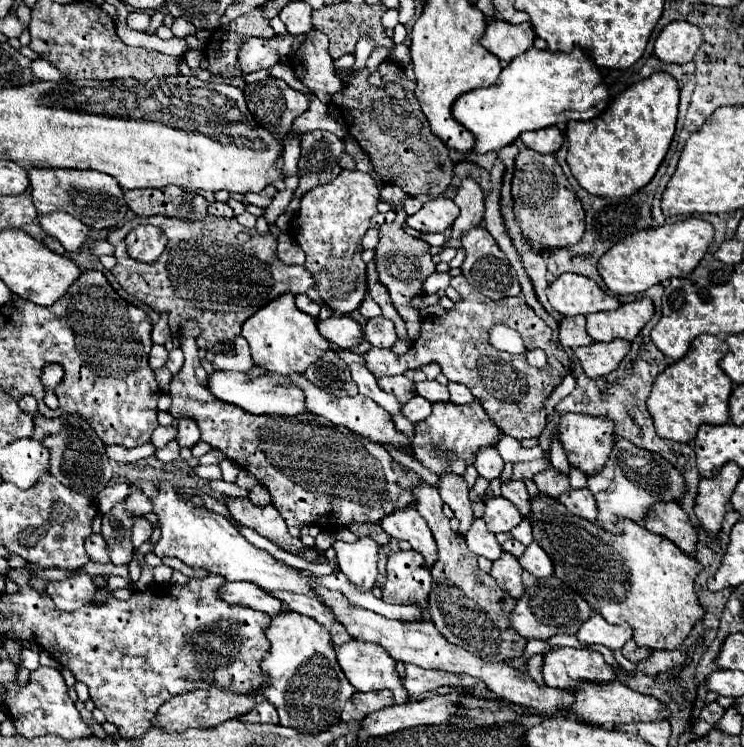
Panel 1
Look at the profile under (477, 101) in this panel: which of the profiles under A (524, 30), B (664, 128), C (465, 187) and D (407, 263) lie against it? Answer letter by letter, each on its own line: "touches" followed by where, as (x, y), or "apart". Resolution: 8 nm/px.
A: touches (517, 55)
B: touches (593, 117)
C: apart
D: apart

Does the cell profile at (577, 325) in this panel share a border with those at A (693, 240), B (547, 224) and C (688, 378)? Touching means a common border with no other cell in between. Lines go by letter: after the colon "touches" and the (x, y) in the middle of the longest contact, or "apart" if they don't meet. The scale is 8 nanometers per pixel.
A: apart
B: apart
C: apart

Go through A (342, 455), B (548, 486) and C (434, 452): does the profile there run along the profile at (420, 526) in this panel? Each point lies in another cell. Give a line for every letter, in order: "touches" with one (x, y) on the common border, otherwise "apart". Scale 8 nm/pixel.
A: touches (393, 509)
B: apart
C: apart

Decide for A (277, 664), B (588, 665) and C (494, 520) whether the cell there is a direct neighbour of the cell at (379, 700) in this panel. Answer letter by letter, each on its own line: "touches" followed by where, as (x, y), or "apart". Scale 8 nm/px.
A: touches (345, 705)
B: apart
C: apart

